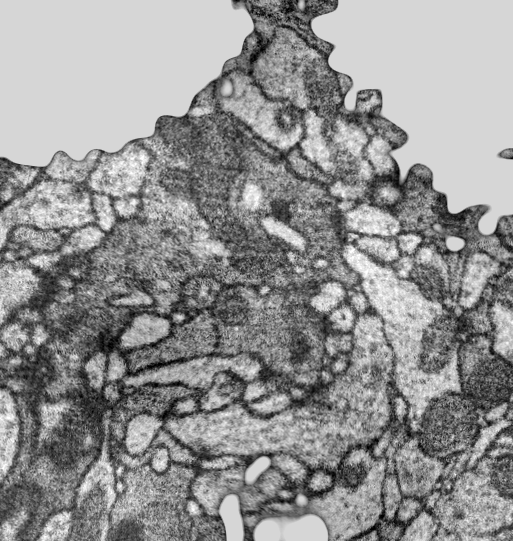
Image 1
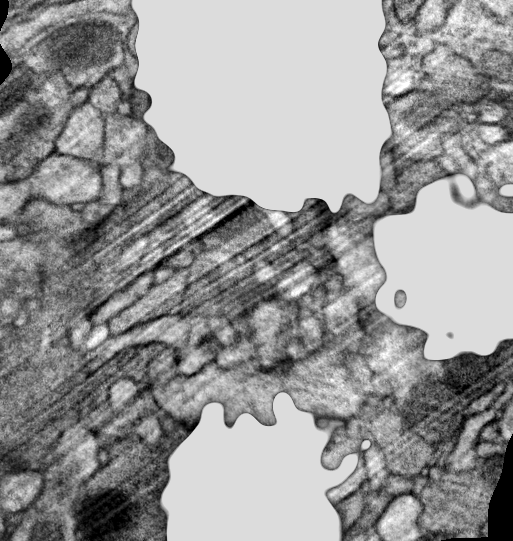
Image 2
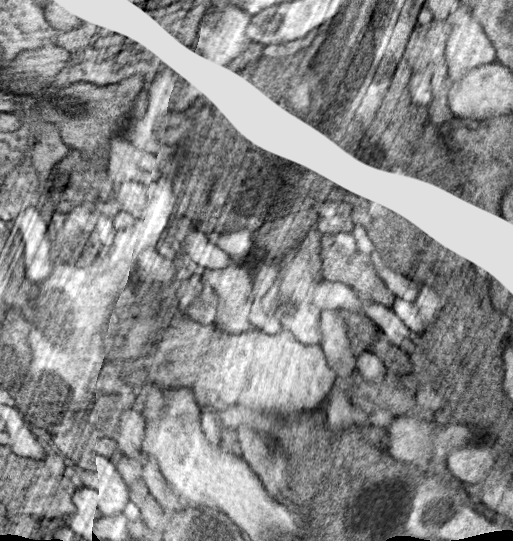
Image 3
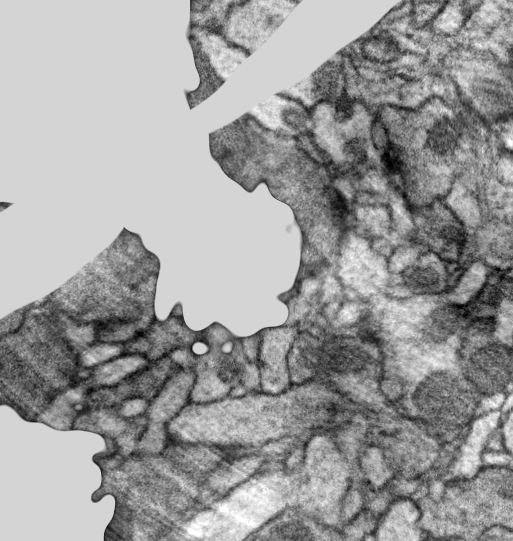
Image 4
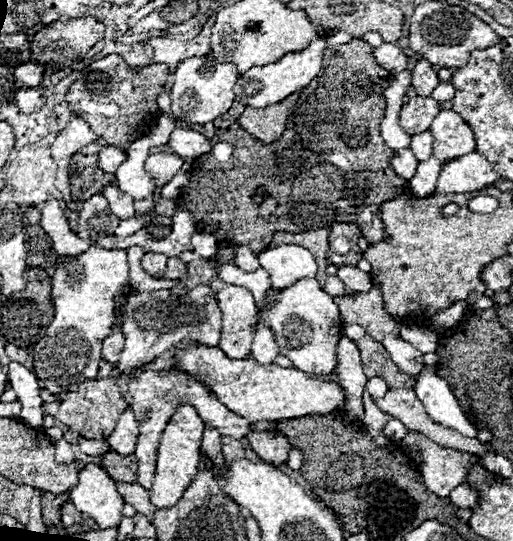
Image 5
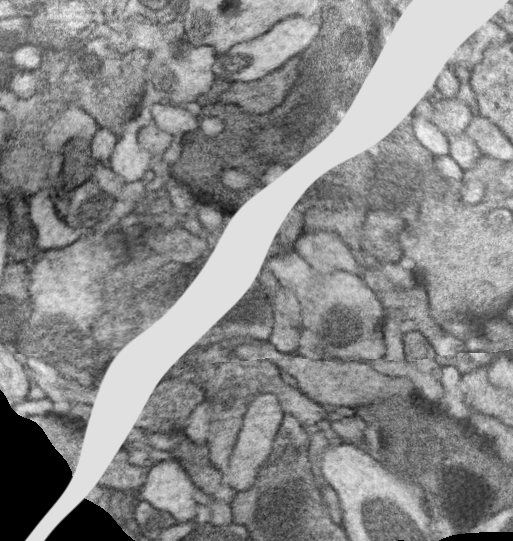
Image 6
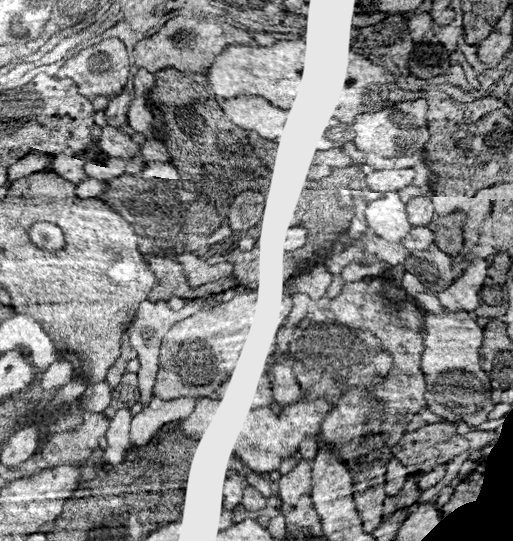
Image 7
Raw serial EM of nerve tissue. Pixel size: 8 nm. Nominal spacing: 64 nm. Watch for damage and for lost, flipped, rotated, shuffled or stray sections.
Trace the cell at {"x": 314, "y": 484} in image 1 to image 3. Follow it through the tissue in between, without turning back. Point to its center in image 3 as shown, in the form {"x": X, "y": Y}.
{"x": 209, "y": 424}

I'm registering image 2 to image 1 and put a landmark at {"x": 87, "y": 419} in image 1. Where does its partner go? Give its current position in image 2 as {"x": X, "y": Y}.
{"x": 66, "y": 387}

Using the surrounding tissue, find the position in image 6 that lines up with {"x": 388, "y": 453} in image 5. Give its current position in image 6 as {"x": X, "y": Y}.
{"x": 464, "y": 440}

